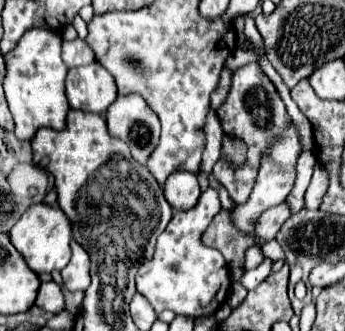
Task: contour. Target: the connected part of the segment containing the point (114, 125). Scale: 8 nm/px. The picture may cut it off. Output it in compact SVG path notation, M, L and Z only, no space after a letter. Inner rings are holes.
M118 95L106 111L106 123L110 135L128 143L134 159L144 165L160 137L160 119L148 103L140 95Z

